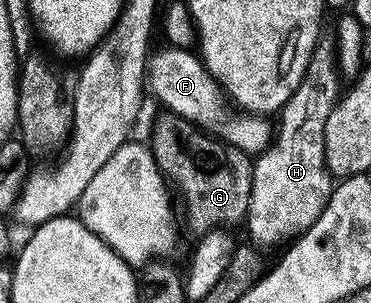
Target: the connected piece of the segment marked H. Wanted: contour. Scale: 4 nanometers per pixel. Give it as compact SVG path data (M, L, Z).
M320 42L302 85L298 85L298 93L279 112L280 127L278 123L272 143L255 160L254 193L246 228L252 238L249 240L261 249L283 248L299 239L326 213L326 205L330 205L334 180L326 165L326 123L342 94L340 79L337 44Z

